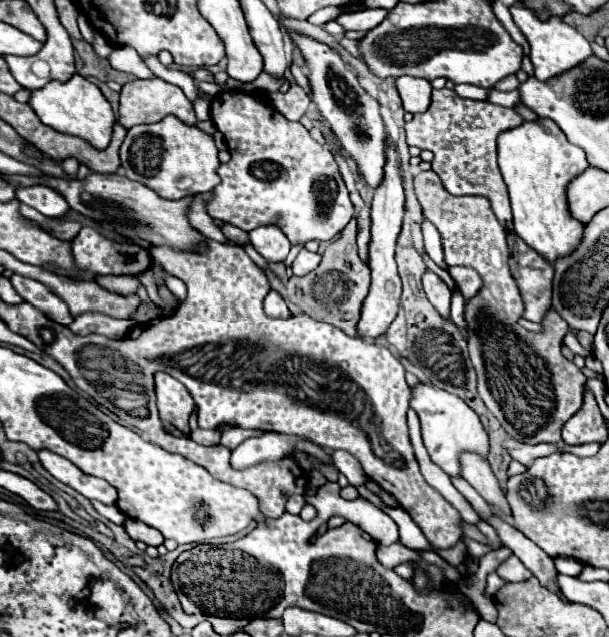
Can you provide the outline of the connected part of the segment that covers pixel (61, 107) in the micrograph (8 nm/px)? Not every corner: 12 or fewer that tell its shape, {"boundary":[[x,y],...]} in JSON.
{"boundary":[[93,82],[33,90],[29,106],[45,126],[111,142],[115,114]]}

